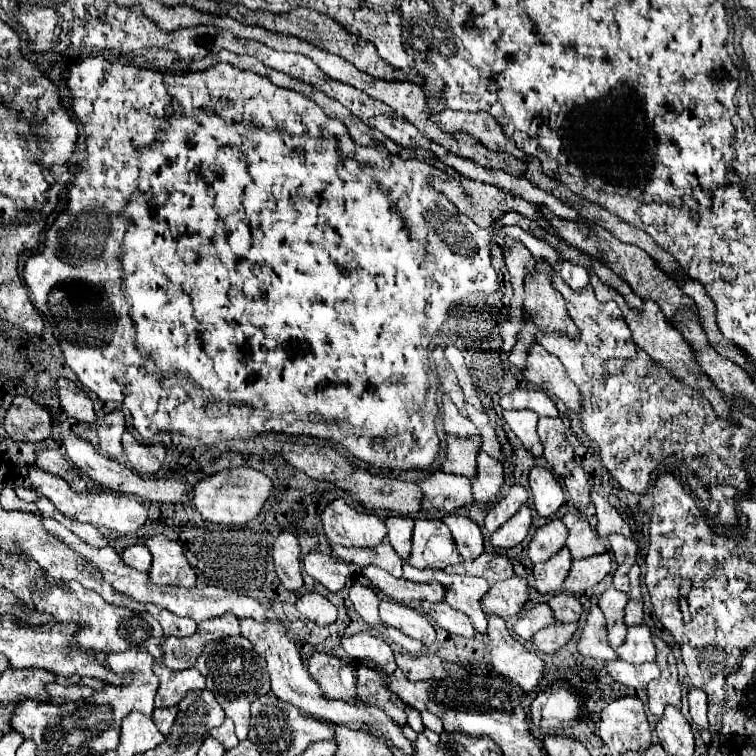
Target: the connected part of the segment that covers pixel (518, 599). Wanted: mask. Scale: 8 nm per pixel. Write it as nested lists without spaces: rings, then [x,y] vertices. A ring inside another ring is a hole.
[[[514,575],[504,581],[496,581],[490,591],[480,599],[480,607],[484,613],[496,613],[500,617],[516,615],[526,603],[528,583],[526,579]]]

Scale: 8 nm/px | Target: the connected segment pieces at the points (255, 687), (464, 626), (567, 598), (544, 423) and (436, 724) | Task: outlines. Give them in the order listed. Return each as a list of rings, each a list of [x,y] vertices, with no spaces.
[[[238,635],[238,637],[220,639],[220,641],[210,641],[200,653],[200,657],[196,659],[194,669],[198,669],[206,677],[206,689],[216,691],[216,699],[226,711],[226,717],[230,717],[236,725],[238,739],[244,741],[248,737],[250,703],[256,701],[256,697],[260,697],[262,693],[270,691],[264,659],[252,649],[246,637]]]
[[[422,601],[420,607],[442,629],[446,629],[450,633],[456,633],[456,635],[464,635],[464,637],[472,637],[474,635],[472,621],[468,621],[468,617],[464,613],[452,609],[448,603],[444,603],[444,601],[440,601],[440,603]]]
[[[558,593],[548,601],[552,613],[554,613],[554,621],[560,623],[570,623],[570,621],[578,621],[582,617],[584,605],[572,597],[570,593]]]
[[[542,417],[538,421],[538,435],[544,443],[544,459],[552,467],[552,471],[558,477],[564,477],[568,473],[566,463],[574,459],[574,451],[564,435],[564,425],[560,417]]]
[[[424,712],[421,714],[421,716],[422,721],[424,721],[425,728],[438,734],[441,734],[443,732],[443,724],[440,719],[438,719],[438,717],[429,712]]]

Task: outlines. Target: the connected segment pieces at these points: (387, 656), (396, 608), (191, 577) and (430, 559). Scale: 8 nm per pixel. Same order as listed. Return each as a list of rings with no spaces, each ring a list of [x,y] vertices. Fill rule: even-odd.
[[[358,633],[358,635],[352,635],[352,637],[344,637],[342,639],[342,649],[352,659],[370,661],[384,675],[392,675],[398,669],[396,663],[394,663],[392,649],[380,637],[374,637],[374,635],[368,635],[368,633]]]
[[[382,601],[380,617],[382,617],[384,625],[396,627],[404,635],[422,641],[426,647],[434,645],[434,641],[436,641],[436,631],[432,627],[432,623],[424,615],[420,615],[418,611],[406,607],[406,605],[400,605],[394,601]]]
[[[158,535],[150,537],[146,545],[152,553],[152,569],[148,573],[150,583],[184,587],[184,589],[192,589],[196,585],[196,573],[188,565],[182,547],[176,541]]]
[[[418,519],[412,535],[412,551],[406,563],[416,569],[444,569],[448,565],[460,563],[462,557],[448,533],[448,527],[438,519]]]

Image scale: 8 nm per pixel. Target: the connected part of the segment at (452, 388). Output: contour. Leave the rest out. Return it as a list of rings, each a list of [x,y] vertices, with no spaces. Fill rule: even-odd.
[[[436,347],[436,353],[434,353],[434,361],[436,361],[436,371],[438,371],[438,381],[442,385],[442,389],[450,395],[452,403],[464,413],[464,399],[462,399],[462,389],[456,381],[456,373],[452,371],[452,367],[448,365],[446,357],[444,357],[444,349],[442,347]]]

